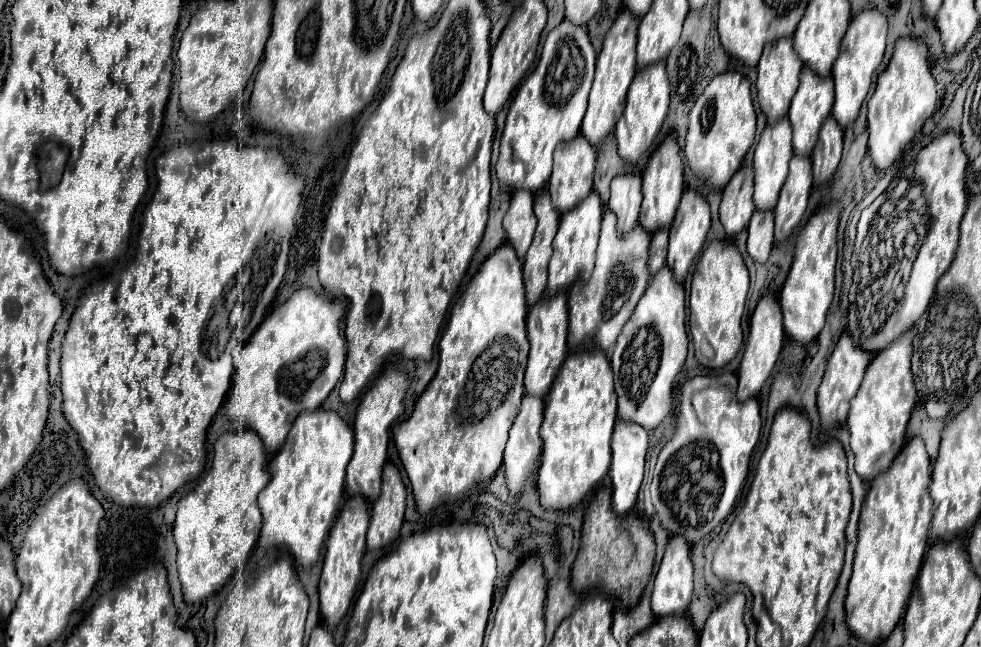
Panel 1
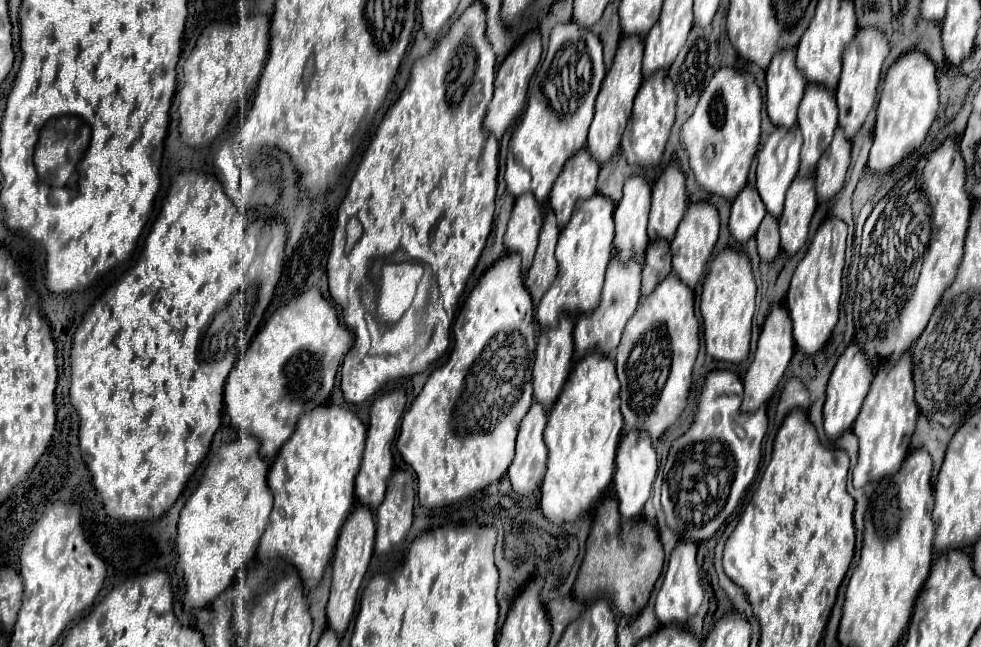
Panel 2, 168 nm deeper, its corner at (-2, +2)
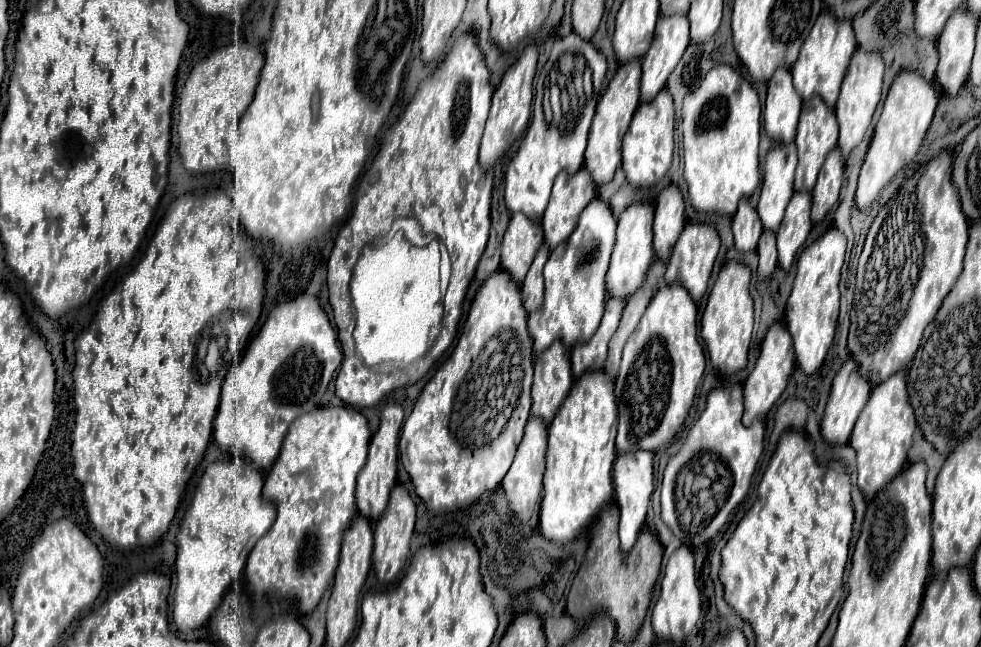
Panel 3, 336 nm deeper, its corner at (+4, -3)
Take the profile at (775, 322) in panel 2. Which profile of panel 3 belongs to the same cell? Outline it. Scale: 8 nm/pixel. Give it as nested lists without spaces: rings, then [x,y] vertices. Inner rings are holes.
[[[773,323],[761,343],[761,353],[759,359],[755,363],[755,369],[749,373],[745,385],[743,385],[743,423],[745,427],[749,427],[749,423],[755,417],[765,417],[769,413],[769,409],[773,407],[773,403],[779,399],[779,395],[783,393],[789,375],[793,373],[795,367],[795,351],[793,351],[793,341],[789,331],[785,329],[783,323]]]

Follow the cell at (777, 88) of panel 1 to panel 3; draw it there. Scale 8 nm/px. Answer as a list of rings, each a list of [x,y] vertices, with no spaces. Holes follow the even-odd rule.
[[[779,67],[767,83],[767,101],[763,111],[765,133],[775,141],[793,141],[799,113],[801,97],[791,85],[791,73],[789,69]]]

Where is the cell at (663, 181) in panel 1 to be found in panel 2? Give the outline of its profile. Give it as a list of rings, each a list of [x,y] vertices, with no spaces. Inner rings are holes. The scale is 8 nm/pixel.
[[[671,162],[653,186],[653,204],[649,214],[649,238],[673,240],[675,230],[687,210],[685,174],[677,162]]]

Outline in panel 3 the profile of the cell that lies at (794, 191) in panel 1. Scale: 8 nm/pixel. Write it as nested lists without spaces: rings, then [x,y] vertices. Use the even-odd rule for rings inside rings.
[[[795,191],[785,217],[781,221],[781,227],[777,231],[777,251],[779,251],[779,265],[789,271],[791,263],[797,255],[797,251],[803,247],[809,231],[811,231],[811,193]]]

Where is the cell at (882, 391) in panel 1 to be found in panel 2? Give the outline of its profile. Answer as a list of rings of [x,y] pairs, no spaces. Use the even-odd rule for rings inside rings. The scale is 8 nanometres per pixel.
[[[907,352],[899,362],[895,362],[895,366],[887,364],[877,370],[871,390],[853,424],[853,432],[859,438],[859,462],[853,470],[855,488],[863,488],[869,482],[879,482],[901,468],[909,452],[909,442],[915,432],[917,416],[919,416],[919,408],[915,404],[911,352]]]

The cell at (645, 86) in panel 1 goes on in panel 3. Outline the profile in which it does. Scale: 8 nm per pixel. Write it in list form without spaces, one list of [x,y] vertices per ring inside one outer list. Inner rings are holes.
[[[667,89],[657,93],[657,99],[653,99],[653,103],[641,103],[637,107],[629,131],[623,139],[623,171],[631,187],[651,187],[667,173],[673,157],[673,131],[675,111],[673,97]]]

